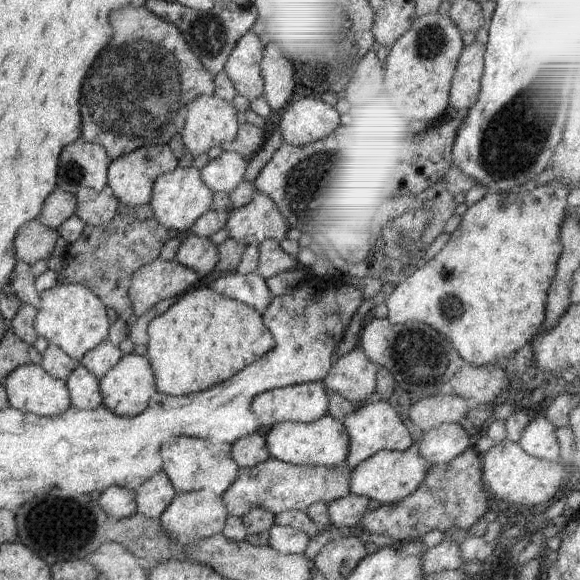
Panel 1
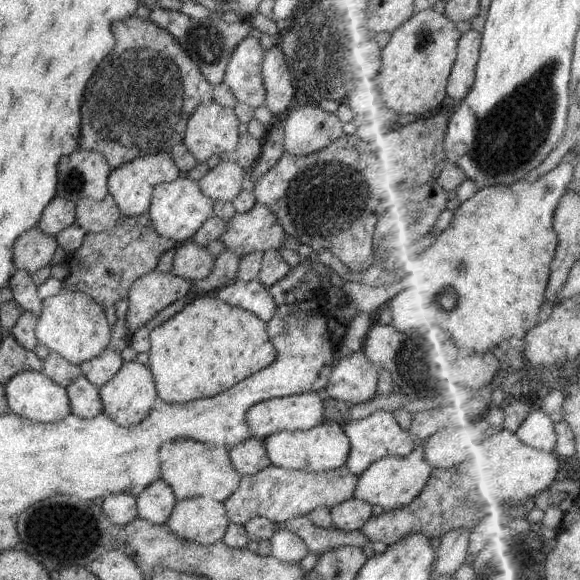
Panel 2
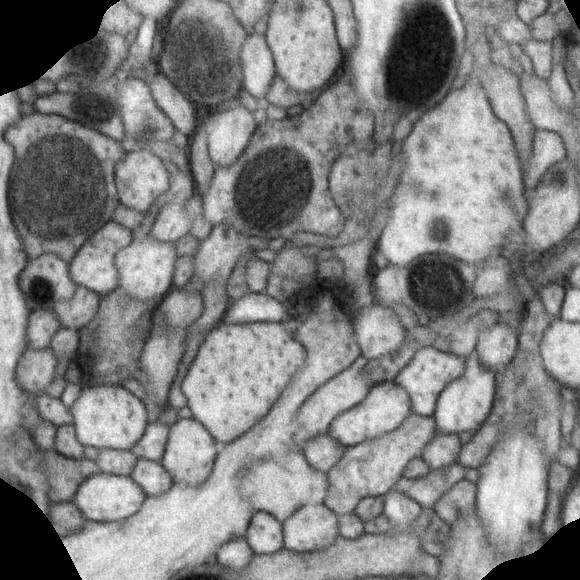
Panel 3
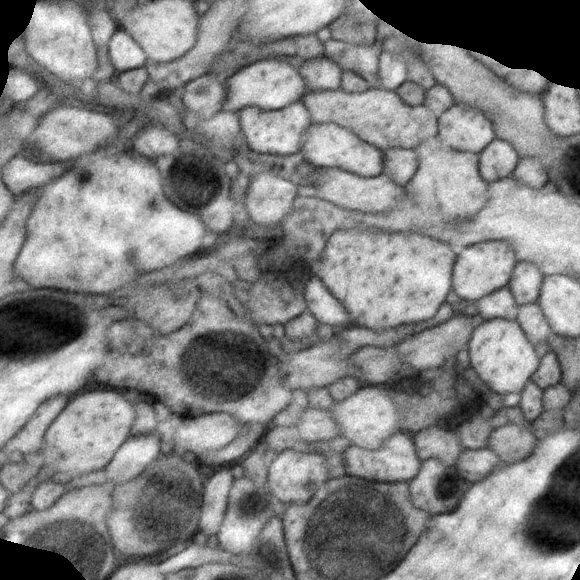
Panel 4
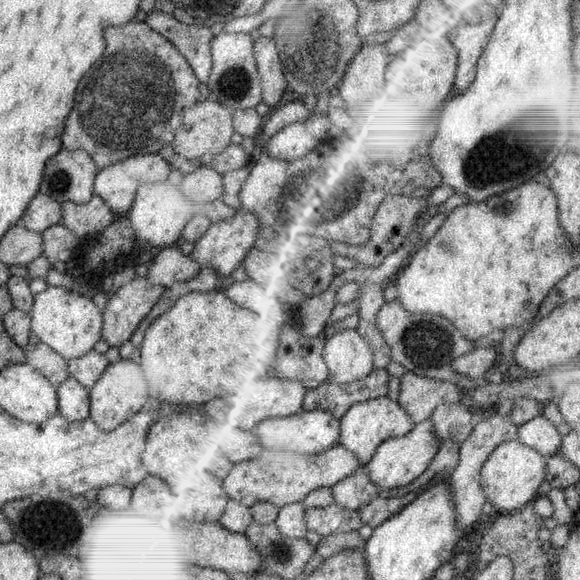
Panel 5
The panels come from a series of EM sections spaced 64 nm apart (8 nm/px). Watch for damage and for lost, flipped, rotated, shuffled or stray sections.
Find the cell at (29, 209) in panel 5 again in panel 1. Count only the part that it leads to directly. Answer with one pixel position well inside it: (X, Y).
(59, 205)

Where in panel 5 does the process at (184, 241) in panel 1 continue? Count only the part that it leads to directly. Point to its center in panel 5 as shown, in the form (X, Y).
(168, 266)

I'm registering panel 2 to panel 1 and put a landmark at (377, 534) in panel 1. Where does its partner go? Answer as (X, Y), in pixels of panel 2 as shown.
(379, 542)

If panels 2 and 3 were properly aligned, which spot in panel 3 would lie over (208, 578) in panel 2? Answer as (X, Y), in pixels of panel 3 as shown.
(346, 577)

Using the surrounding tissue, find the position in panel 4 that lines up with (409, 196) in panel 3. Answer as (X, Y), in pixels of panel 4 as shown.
(143, 255)

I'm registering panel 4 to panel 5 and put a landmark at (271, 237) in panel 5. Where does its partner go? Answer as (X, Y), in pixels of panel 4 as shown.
(282, 353)

